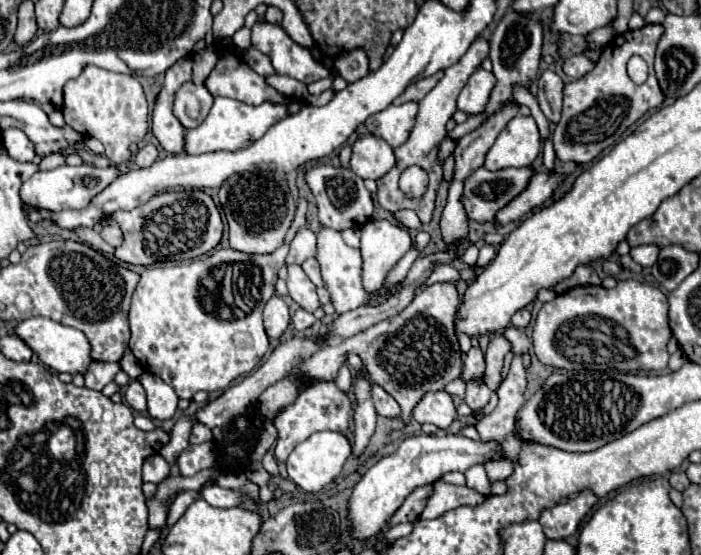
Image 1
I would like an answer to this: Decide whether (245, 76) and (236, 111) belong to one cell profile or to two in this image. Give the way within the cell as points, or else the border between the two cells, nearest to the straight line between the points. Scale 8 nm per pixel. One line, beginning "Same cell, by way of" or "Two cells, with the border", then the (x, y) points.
Two cells, with the border (214, 97), (233, 98), (252, 106), (257, 106), (267, 101), (281, 102), (285, 97)

